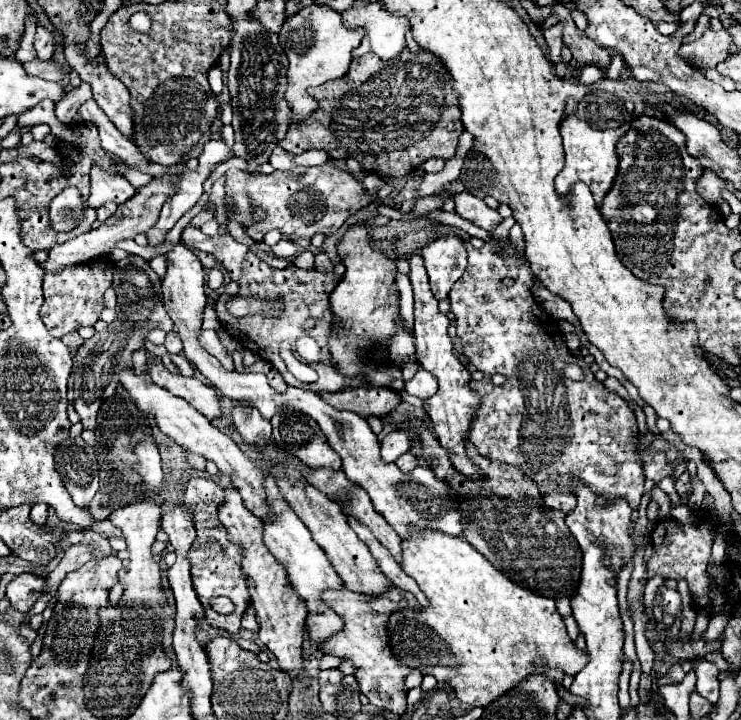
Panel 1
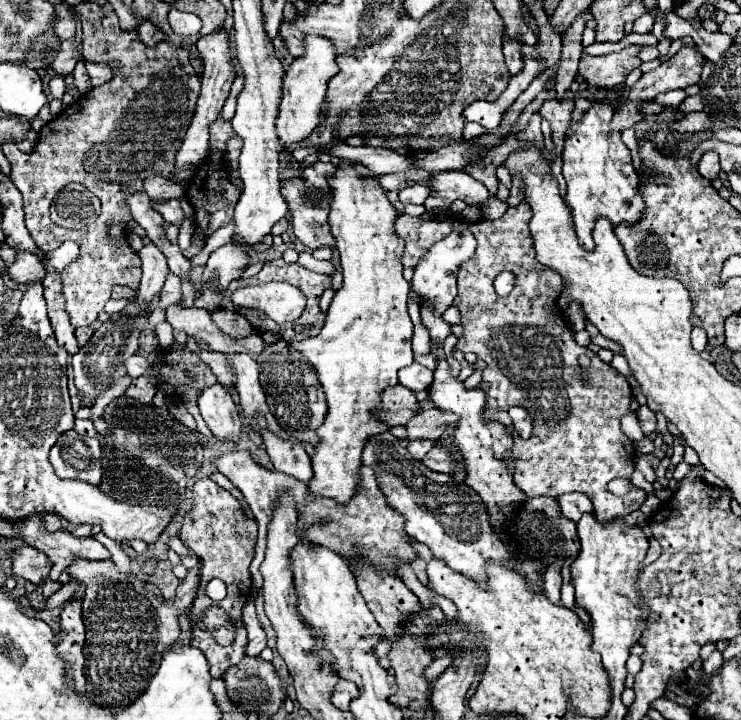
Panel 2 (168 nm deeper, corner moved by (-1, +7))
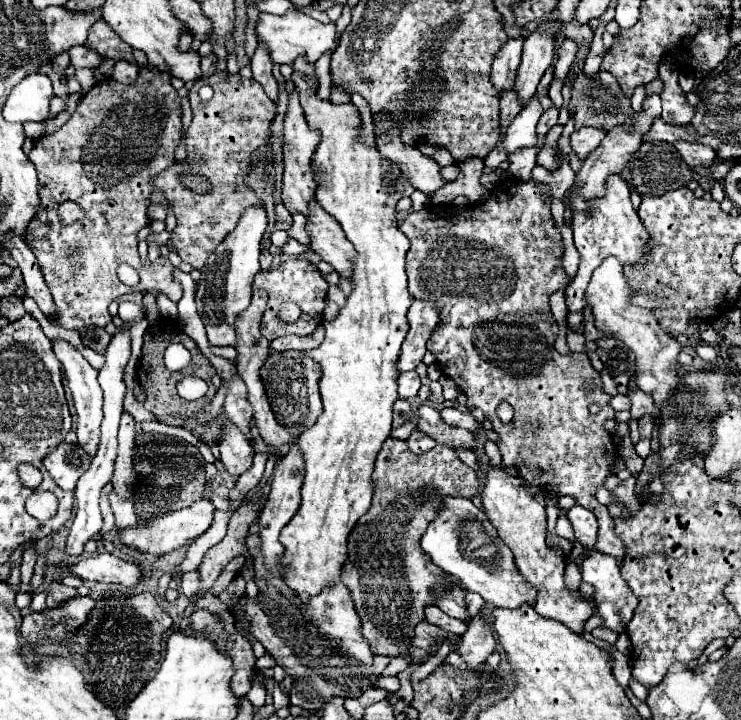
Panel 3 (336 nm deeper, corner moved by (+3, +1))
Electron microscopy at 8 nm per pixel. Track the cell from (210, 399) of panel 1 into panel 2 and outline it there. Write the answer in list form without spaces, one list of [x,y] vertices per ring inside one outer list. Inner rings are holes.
[[[221,384],[208,386],[198,396],[198,408],[208,428],[218,440],[234,442],[240,436],[242,420],[238,414],[238,406],[234,404],[230,392]]]

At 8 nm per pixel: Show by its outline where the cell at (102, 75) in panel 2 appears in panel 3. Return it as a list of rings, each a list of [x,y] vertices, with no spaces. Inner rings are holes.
[[[120,60],[114,66],[112,78],[118,80],[118,82],[122,82],[122,84],[134,84],[134,80],[138,78],[138,72],[140,72],[140,66],[136,62],[124,62],[124,60]]]

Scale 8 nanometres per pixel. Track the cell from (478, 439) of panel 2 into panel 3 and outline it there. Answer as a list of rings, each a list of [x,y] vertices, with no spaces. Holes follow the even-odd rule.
[[[488,468],[486,486],[482,490],[482,502],[488,520],[498,530],[498,536],[512,550],[518,570],[538,590],[538,600],[534,604],[534,610],[540,616],[562,622],[576,634],[584,634],[586,620],[592,614],[596,614],[596,602],[588,596],[582,596],[580,592],[572,592],[566,588],[564,582],[566,564],[564,564],[562,548],[548,544],[546,502],[542,490],[540,488],[528,490],[524,480],[508,476],[504,468]]]

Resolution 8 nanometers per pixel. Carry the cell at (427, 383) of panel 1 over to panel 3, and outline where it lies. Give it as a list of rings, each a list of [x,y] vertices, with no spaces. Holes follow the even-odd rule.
[[[414,370],[412,372],[404,372],[404,374],[398,376],[398,396],[400,398],[406,398],[406,400],[416,398],[420,386],[422,386],[420,384],[420,376]]]

